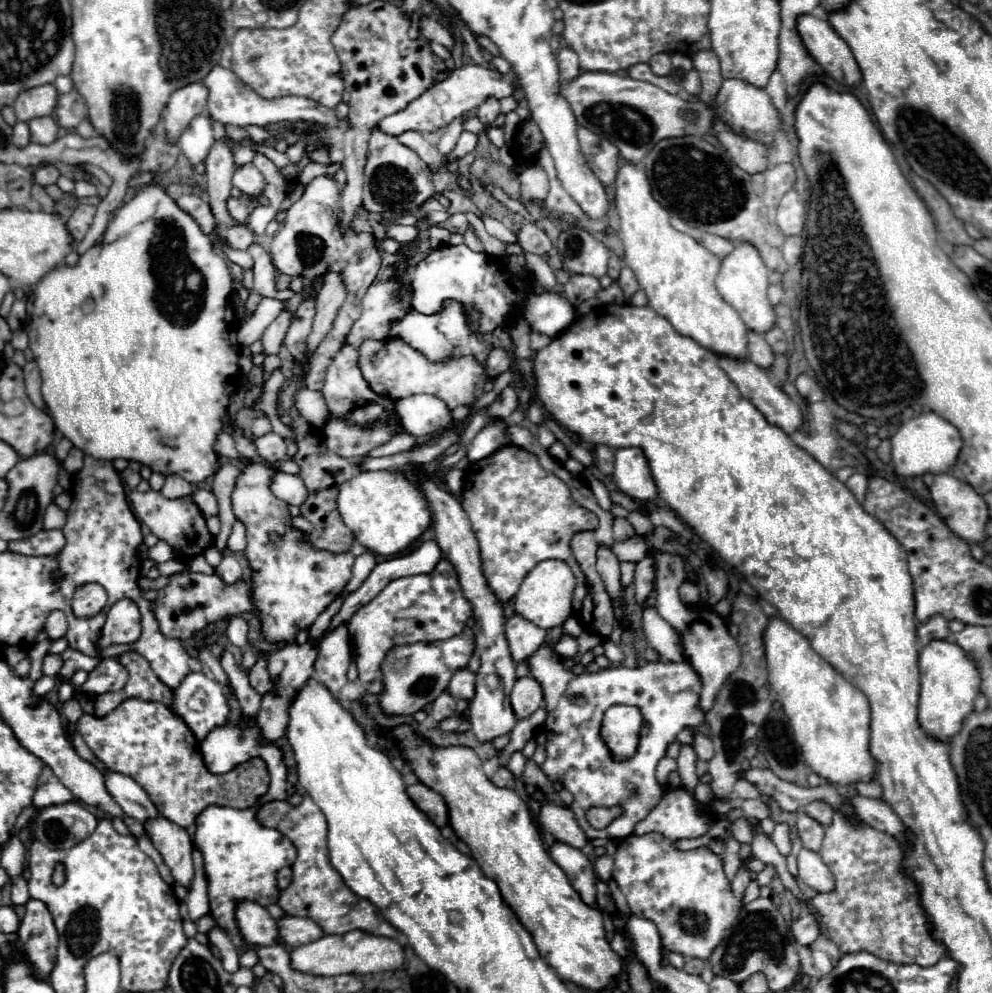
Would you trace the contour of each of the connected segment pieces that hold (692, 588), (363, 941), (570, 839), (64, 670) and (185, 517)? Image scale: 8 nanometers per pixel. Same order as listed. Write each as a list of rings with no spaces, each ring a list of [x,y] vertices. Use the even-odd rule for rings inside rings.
[[[686,580],[684,586],[680,588],[680,596],[682,596],[682,600],[688,602],[688,604],[700,602],[700,590],[698,590],[696,582],[694,582],[694,580]]]
[[[352,930],[344,936],[326,934],[310,944],[302,944],[290,952],[292,968],[312,976],[336,976],[336,974],[372,974],[384,970],[396,970],[402,964],[402,946],[396,940],[364,934],[362,930]]]
[[[544,802],[540,808],[540,824],[546,832],[554,834],[556,840],[568,846],[582,848],[588,842],[586,834],[578,826],[574,812],[568,806],[560,806],[556,802]]]
[[[66,648],[62,652],[62,660],[64,660],[64,666],[60,670],[60,676],[70,679],[78,670],[86,670],[90,672],[92,668],[96,668],[100,664],[100,658],[96,656],[86,656],[78,650],[72,650],[72,648]]]
[[[132,490],[128,498],[130,498],[136,518],[144,522],[152,530],[152,534],[156,534],[160,540],[166,540],[170,546],[174,546],[180,558],[192,558],[196,554],[202,554],[214,542],[214,536],[208,532],[206,520],[200,514],[198,506],[192,502],[192,496],[168,500],[160,492],[154,492],[154,490],[148,490],[144,494],[138,490]]]

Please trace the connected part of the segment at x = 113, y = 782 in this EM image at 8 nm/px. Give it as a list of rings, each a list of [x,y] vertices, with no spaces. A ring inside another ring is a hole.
[[[116,772],[106,774],[106,788],[112,798],[120,804],[126,816],[132,816],[140,822],[158,818],[158,810],[144,788],[140,788],[132,778]]]

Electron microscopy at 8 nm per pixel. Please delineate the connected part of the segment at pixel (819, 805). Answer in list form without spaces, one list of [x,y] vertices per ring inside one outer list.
[[[814,800],[804,810],[808,816],[818,820],[822,826],[828,826],[828,822],[832,822],[832,806],[824,800]]]

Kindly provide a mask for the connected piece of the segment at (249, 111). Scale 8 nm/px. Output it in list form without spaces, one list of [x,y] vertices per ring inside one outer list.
[[[218,64],[208,72],[208,76],[202,82],[204,82],[204,86],[208,86],[208,92],[210,92],[208,114],[222,124],[268,126],[268,124],[276,124],[276,122],[294,124],[294,122],[300,122],[300,120],[312,120],[312,122],[328,126],[328,128],[338,128],[340,132],[346,132],[350,128],[348,118],[338,118],[332,108],[326,108],[326,106],[322,106],[322,104],[318,104],[310,98],[302,98],[302,96],[284,96],[284,98],[274,98],[274,100],[260,98],[230,68],[222,68]]]

